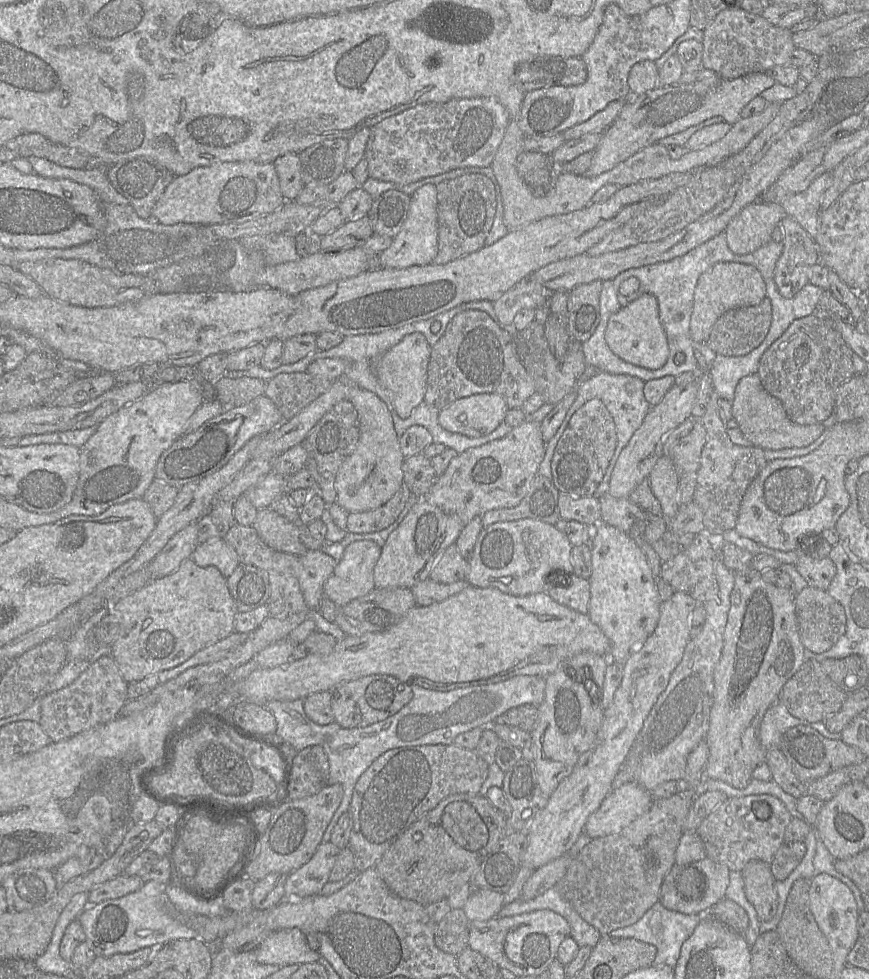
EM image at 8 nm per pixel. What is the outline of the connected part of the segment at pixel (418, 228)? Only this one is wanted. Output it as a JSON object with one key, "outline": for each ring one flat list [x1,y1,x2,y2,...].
{"outline":[[425,184,411,196,407,218,393,238,392,244,379,254,378,268,407,268,433,263,438,252,437,191,433,184]]}

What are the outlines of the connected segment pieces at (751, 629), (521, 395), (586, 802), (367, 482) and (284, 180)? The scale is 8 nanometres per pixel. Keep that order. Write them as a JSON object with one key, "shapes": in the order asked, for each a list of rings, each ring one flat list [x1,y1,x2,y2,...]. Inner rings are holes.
{"shapes":[[[720,538,719,556,734,576,734,587,730,595,731,606,723,635,721,657,714,669,713,704,705,736,709,748,705,776,742,789,753,778,754,769,766,759,767,749,762,746,759,738,761,721,766,711,777,702,785,682,804,662,804,646,800,640,795,613,797,594,791,588,779,588,763,581,761,573,751,567,753,555,732,543,721,543]],[[466,310,449,322,445,333,431,349,424,401,442,410,457,399,480,393,499,394,505,399,508,408,513,409,521,408,525,401,536,393,536,388,533,378,519,358,516,336,513,336,511,328,500,326,484,311]],[[675,591,670,599,661,602,657,627,646,641,633,651,624,665,622,681,615,692,612,704,604,710,604,718,594,743,588,751,579,757,573,771,559,783,556,790,549,797,545,808,536,815,526,830,528,846,521,858,521,866,536,870,567,854,580,835,584,833,588,817,599,808,603,800,614,789,613,780,615,776,640,733,658,696,666,689,673,671,682,660,685,648,690,641,690,617,697,604,699,603,694,598,680,591]],[[358,385,349,389,349,401,355,406,360,425,360,438,355,451,340,466,335,479,337,504,348,513,374,510,387,501,404,484,404,455,392,416,386,404,374,393]],[[287,153,279,156,273,164,283,197,286,201,296,199,304,188,299,153]]]}

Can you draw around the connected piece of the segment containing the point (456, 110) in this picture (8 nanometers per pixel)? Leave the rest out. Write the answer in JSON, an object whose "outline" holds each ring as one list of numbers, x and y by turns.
{"outline":[[493,97,416,105,370,128,364,152,368,175,381,181,407,185,457,168,491,166,509,122,506,109]]}

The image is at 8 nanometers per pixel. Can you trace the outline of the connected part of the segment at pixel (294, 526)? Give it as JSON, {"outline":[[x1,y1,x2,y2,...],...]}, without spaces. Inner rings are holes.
{"outline":[[270,507,258,510,252,527,261,540,274,550,296,556,308,551,299,538,298,522,289,521]]}

